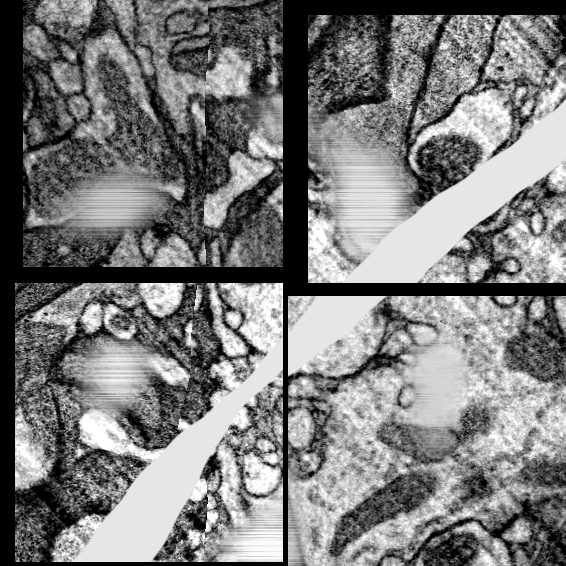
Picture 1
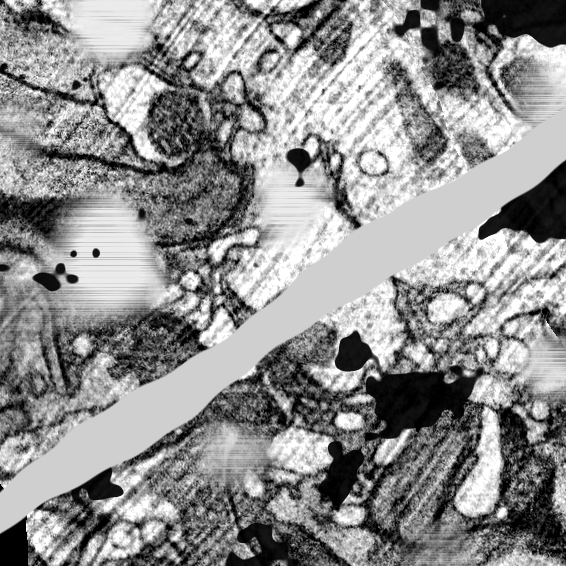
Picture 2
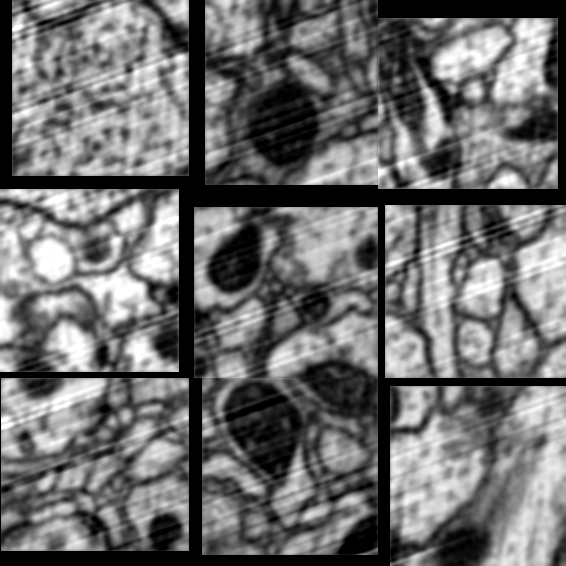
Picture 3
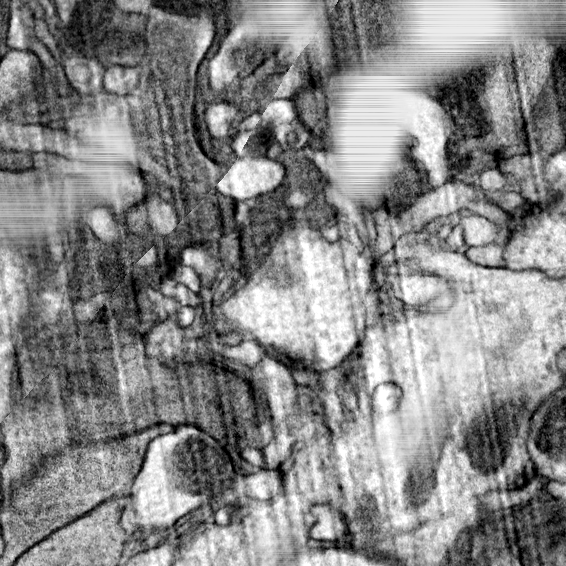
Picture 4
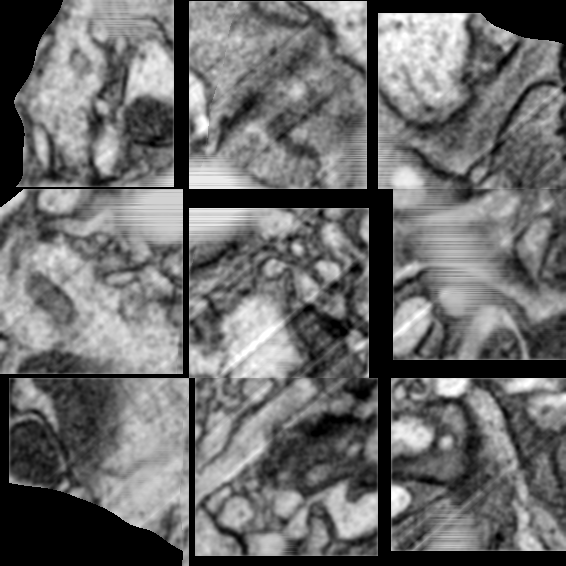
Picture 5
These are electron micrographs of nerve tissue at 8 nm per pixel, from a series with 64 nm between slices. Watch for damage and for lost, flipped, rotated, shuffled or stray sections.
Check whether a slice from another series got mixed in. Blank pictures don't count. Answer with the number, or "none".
3

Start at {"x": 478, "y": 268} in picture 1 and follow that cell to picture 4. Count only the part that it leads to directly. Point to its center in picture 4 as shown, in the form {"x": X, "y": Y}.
{"x": 277, "y": 452}

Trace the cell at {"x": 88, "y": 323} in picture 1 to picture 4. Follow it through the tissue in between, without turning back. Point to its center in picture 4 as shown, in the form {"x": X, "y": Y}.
{"x": 271, "y": 114}

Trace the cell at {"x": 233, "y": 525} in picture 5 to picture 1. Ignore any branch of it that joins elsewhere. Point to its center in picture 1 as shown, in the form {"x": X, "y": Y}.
{"x": 258, "y": 479}

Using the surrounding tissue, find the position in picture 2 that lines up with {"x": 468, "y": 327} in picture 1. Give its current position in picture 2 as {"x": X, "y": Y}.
{"x": 300, "y": 103}

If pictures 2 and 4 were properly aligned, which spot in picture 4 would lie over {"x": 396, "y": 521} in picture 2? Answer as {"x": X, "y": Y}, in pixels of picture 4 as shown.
{"x": 326, "y": 98}

